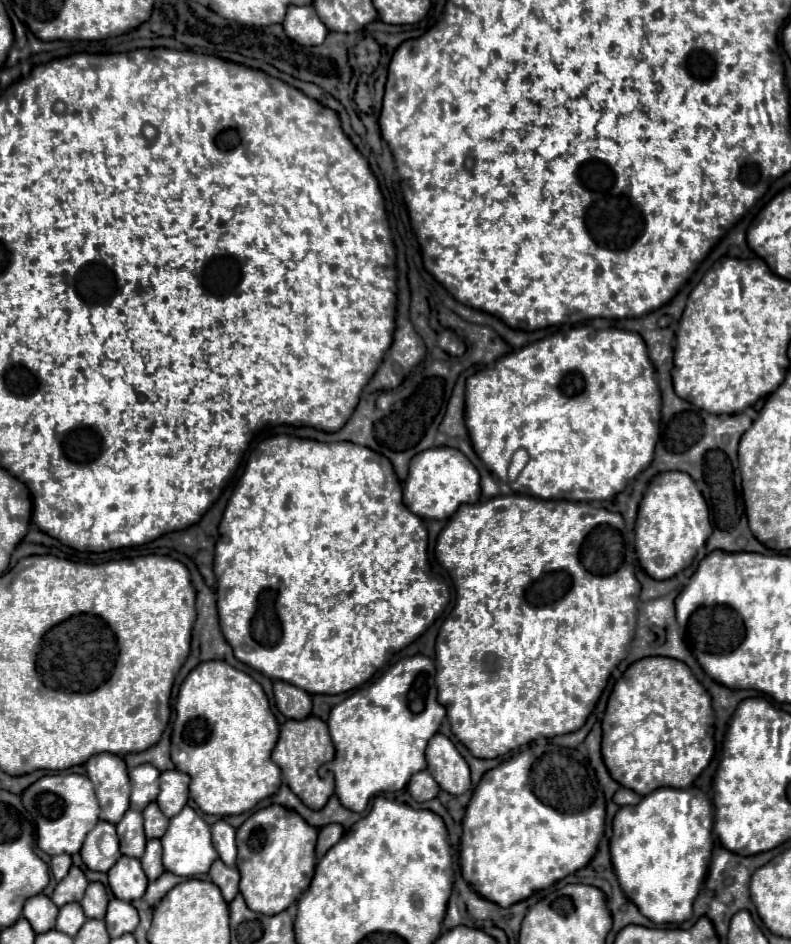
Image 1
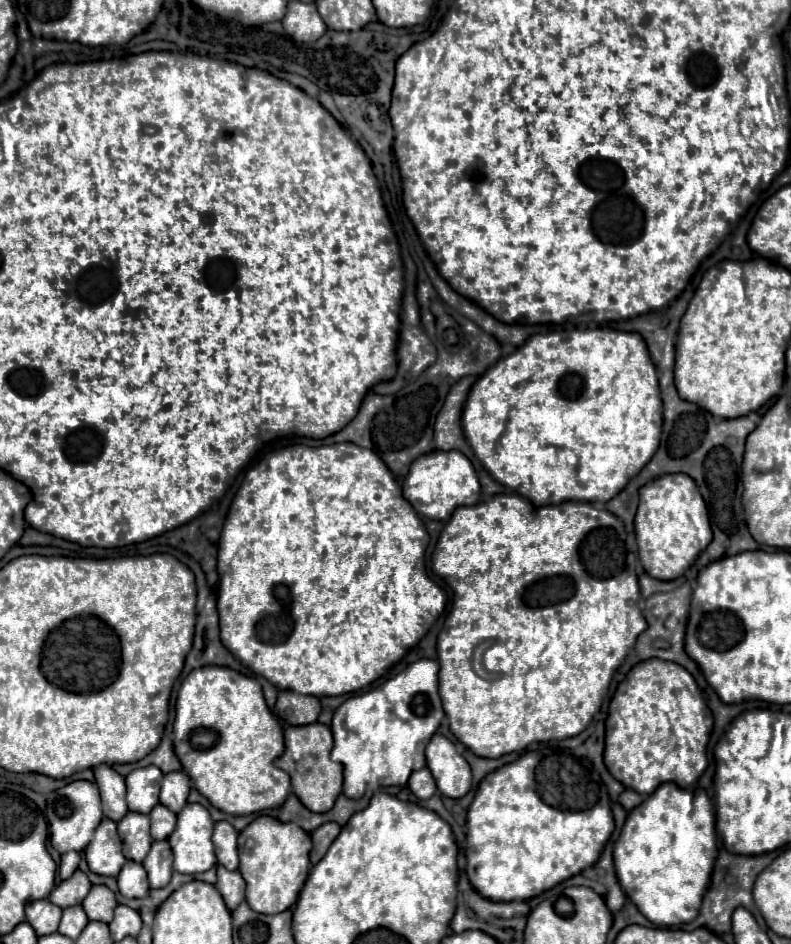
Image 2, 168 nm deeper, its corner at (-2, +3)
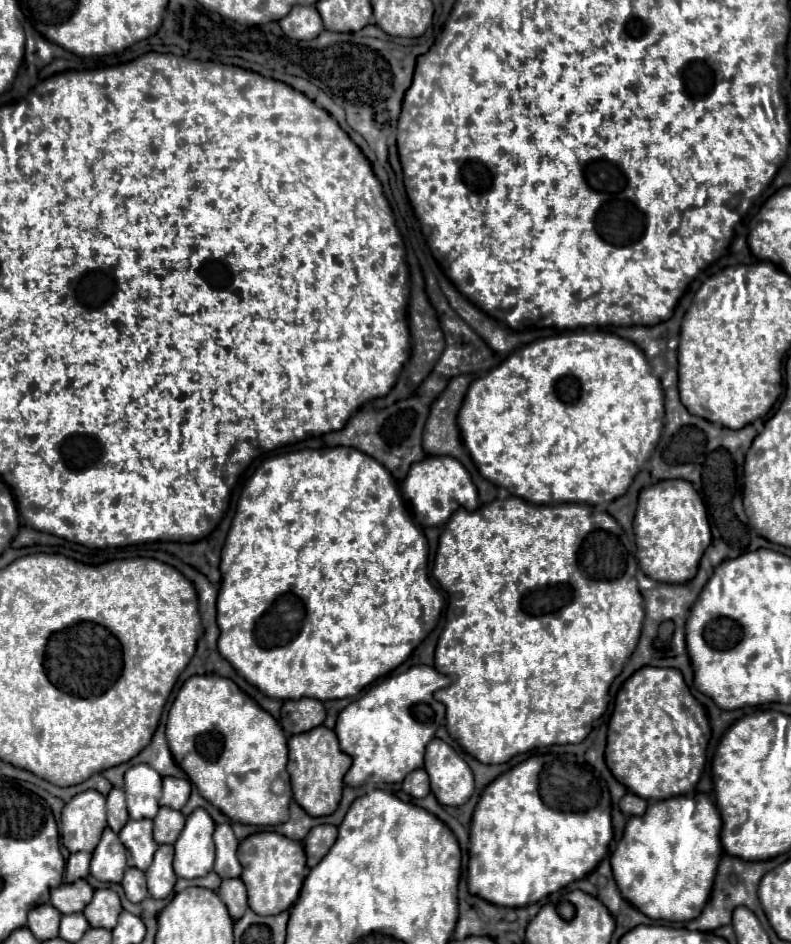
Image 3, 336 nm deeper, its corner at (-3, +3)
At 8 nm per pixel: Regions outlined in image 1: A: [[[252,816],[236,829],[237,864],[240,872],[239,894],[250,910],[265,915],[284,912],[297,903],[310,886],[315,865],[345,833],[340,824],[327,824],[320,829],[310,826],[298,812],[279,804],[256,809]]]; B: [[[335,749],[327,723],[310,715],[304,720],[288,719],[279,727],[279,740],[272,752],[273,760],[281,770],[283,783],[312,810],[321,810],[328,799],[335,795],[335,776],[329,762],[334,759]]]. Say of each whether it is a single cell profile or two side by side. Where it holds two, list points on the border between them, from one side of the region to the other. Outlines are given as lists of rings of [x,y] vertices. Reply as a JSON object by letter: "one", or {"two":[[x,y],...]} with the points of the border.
{"A":{"two":[[318,829],[314,847],[314,857],[317,860]]},"B":"one"}

